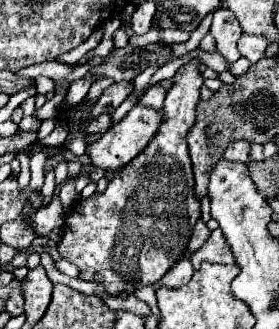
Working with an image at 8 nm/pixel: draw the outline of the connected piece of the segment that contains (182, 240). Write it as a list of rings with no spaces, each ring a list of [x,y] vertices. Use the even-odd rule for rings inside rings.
[[[190,61],[172,77],[174,87],[166,93],[164,101],[168,119],[152,143],[136,159],[132,159],[128,167],[122,167],[120,173],[112,177],[106,191],[94,193],[88,199],[80,199],[64,219],[64,235],[58,243],[58,253],[78,267],[80,279],[102,283],[106,293],[112,297],[118,297],[120,293],[132,295],[136,289],[162,279],[164,273],[184,257],[192,229],[200,219],[200,201],[194,195],[194,175],[186,145],[186,133],[194,125],[196,105],[200,101],[198,91],[202,87],[202,73],[198,71],[198,65],[198,61]]]

